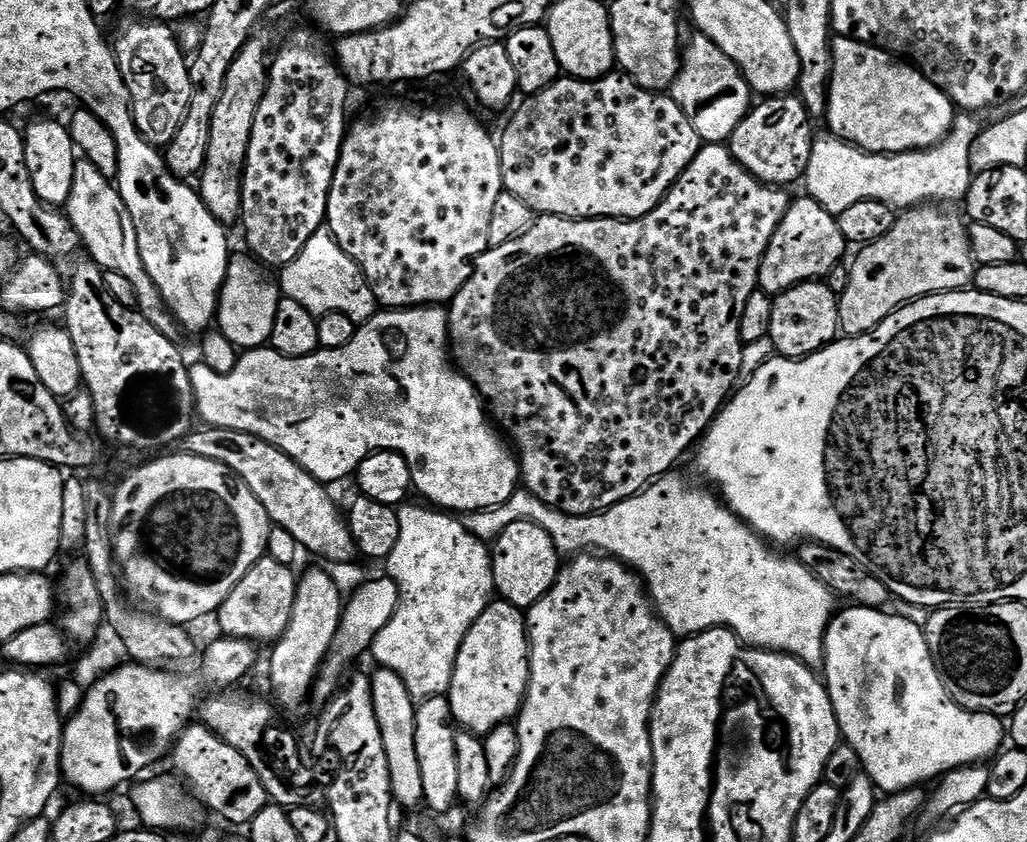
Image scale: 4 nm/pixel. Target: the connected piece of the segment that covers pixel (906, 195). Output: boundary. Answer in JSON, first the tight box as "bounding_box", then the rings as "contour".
{"bounding_box":[802,114,982,217],"contour":[[[972,114],[957,115],[956,121],[952,123],[952,129],[948,137],[940,144],[932,148],[921,148],[919,152],[899,152],[893,156],[885,156],[883,152],[863,152],[847,140],[831,134],[817,135],[812,142],[810,150],[810,162],[806,166],[802,177],[802,184],[805,184],[807,195],[812,197],[818,206],[822,206],[830,215],[839,217],[844,211],[855,206],[857,202],[877,200],[886,202],[890,207],[897,210],[919,208],[929,202],[944,202],[940,200],[963,201],[964,195],[970,190],[974,171],[971,166],[971,146],[978,138],[982,129],[981,122]]]}

